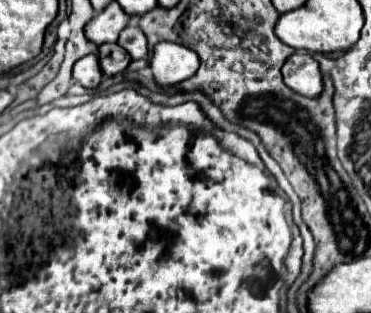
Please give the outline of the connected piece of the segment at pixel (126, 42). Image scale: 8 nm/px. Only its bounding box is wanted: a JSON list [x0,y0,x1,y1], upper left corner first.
[117,24,147,60]

